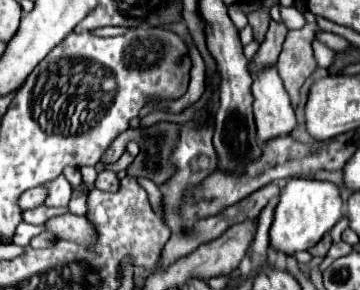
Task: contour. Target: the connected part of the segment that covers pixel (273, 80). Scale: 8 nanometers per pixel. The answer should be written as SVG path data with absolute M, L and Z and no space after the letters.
M274 66L254 74L252 94L260 144L278 136L286 136L296 128L296 116L290 106L288 92L284 90L284 84Z

